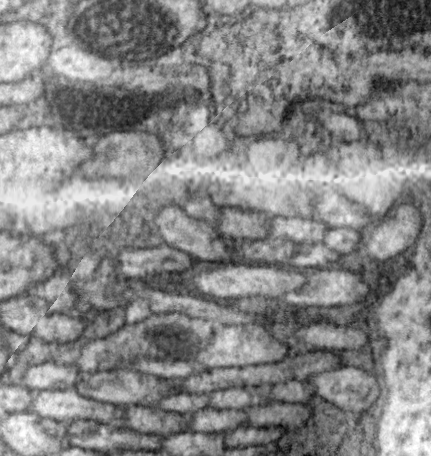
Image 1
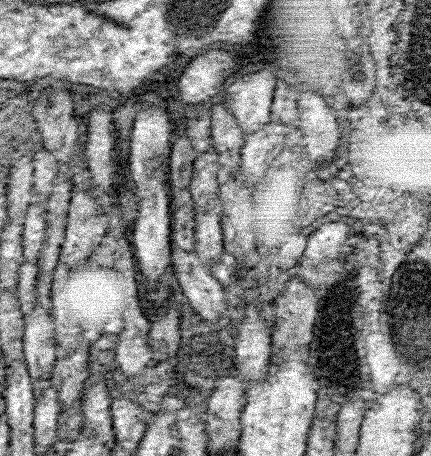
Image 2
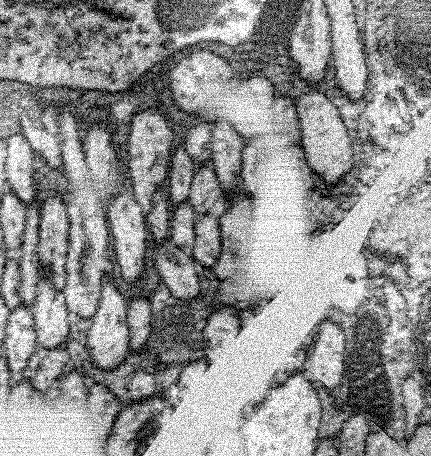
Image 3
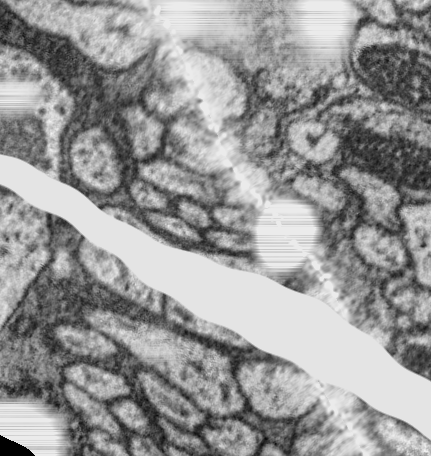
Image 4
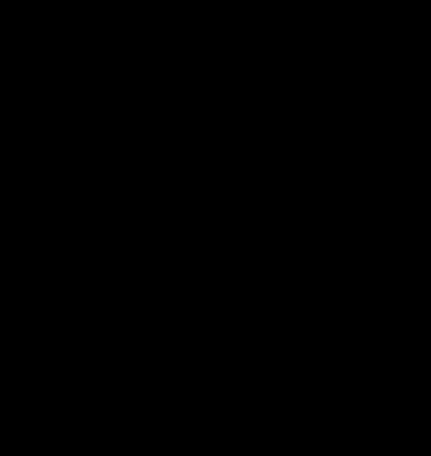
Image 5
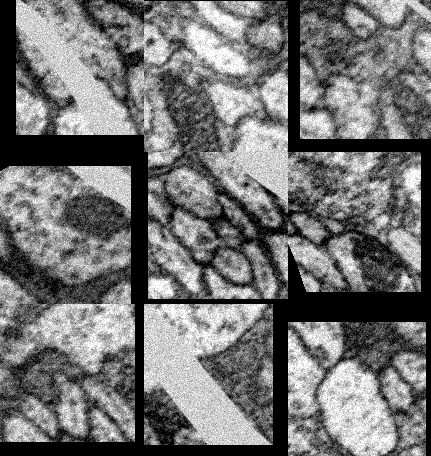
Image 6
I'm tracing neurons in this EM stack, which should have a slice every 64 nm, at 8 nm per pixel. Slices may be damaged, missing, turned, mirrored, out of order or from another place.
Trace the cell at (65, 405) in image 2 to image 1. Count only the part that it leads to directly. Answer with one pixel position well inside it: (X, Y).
(173, 336)

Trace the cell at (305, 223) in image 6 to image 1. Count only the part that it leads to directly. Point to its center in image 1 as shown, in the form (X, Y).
(229, 1)

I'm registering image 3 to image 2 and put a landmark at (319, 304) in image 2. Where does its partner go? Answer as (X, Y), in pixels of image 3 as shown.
(349, 332)

